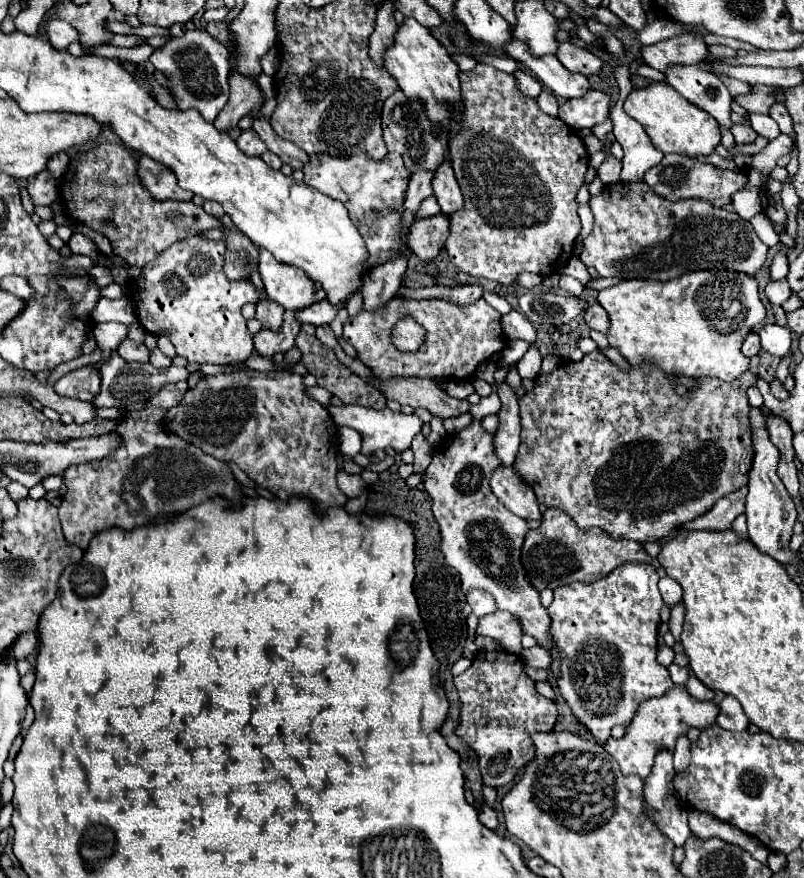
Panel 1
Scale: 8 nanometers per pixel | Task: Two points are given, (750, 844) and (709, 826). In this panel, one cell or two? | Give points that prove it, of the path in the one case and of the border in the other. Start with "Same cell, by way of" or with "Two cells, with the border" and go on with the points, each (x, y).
Same cell, by way of (730, 835)

